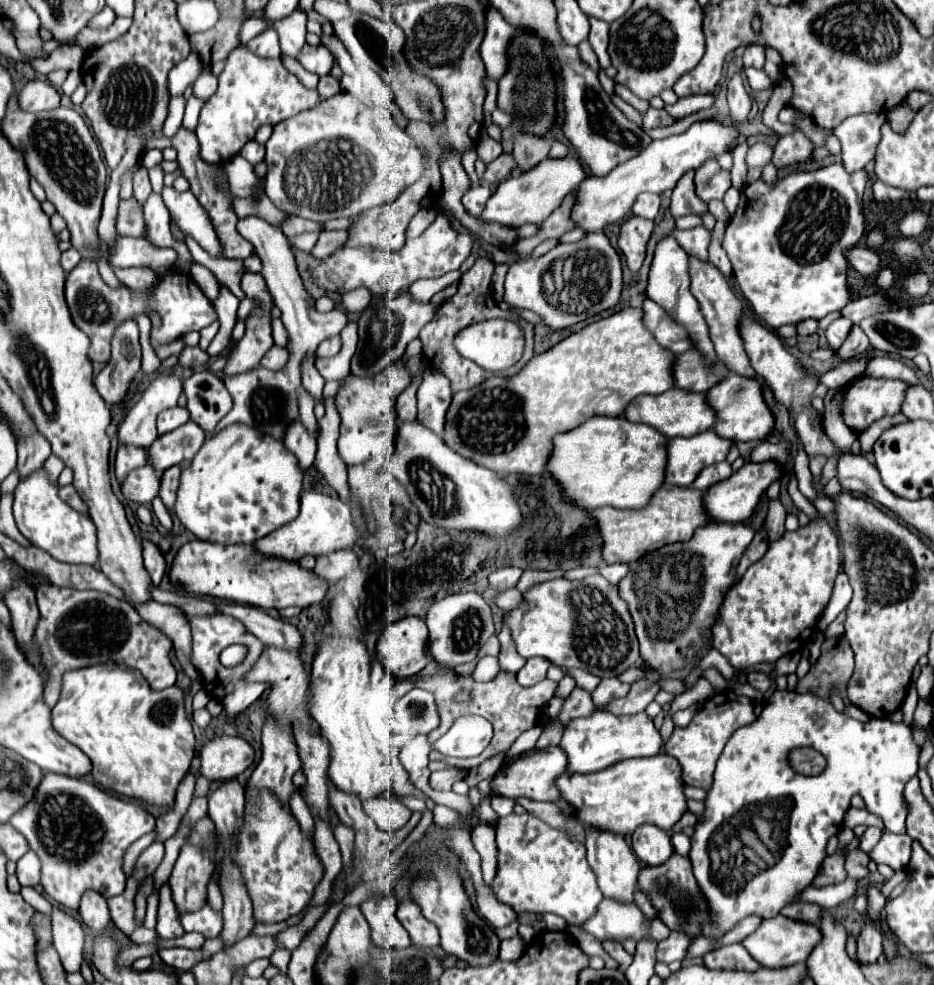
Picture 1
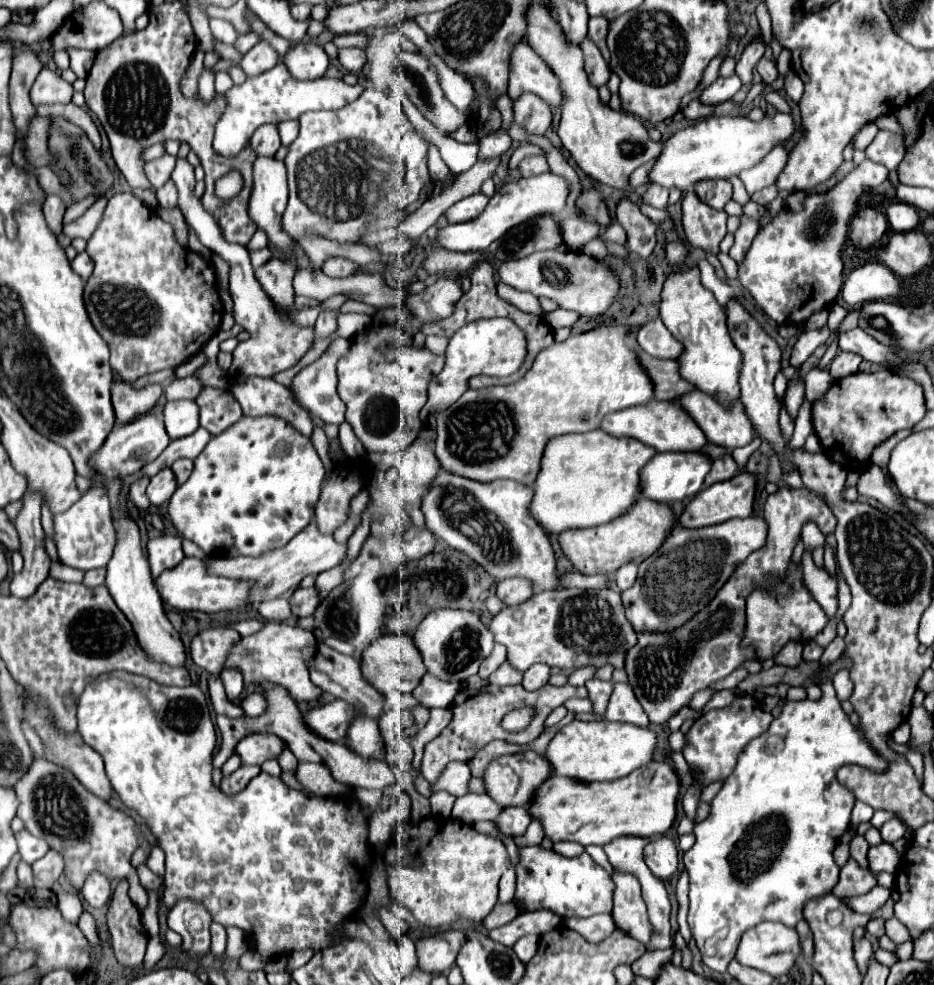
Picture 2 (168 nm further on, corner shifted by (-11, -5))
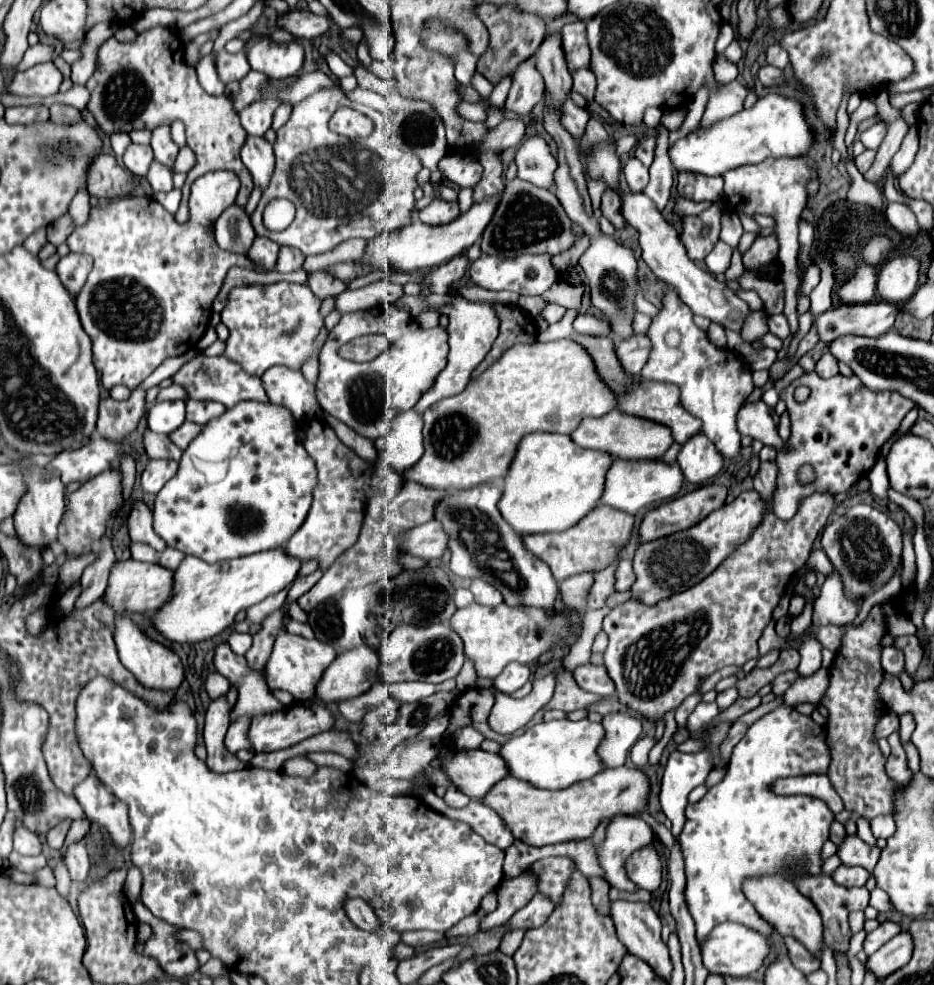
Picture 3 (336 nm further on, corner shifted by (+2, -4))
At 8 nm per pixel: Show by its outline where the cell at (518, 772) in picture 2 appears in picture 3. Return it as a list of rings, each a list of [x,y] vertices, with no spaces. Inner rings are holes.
[[[483,749],[455,751],[443,761],[443,771],[451,783],[471,799],[483,799],[495,783],[509,777],[507,763]]]

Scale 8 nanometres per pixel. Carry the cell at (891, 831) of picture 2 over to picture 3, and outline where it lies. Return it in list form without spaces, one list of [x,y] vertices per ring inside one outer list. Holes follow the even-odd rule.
[[[879,815],[875,819],[871,819],[871,829],[873,829],[873,835],[879,839],[889,839],[893,833],[895,833],[895,821],[893,817],[889,815]]]

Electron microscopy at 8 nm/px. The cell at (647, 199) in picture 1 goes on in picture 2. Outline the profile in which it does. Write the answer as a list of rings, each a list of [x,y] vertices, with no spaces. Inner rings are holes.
[[[648,184],[648,190],[644,194],[644,200],[654,208],[666,208],[668,202],[668,190],[660,188],[658,184]]]

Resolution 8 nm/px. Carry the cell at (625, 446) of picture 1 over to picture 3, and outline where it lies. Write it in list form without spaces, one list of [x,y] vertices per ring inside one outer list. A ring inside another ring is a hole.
[[[531,433],[523,437],[519,451],[505,479],[505,491],[499,501],[503,519],[521,535],[567,531],[603,497],[605,477],[615,455],[579,447],[569,435]]]

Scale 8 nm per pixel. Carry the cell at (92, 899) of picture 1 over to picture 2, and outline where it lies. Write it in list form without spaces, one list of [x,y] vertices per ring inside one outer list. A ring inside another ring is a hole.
[[[90,872],[90,874],[88,874],[88,880],[84,882],[82,896],[84,896],[84,900],[86,900],[90,906],[94,906],[94,908],[100,908],[100,906],[108,904],[110,896],[112,896],[110,880],[108,880],[106,876],[102,876],[100,872]]]

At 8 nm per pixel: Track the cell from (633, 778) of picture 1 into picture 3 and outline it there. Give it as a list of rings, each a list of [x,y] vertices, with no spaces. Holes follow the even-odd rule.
[[[621,765],[615,769],[601,771],[599,775],[595,775],[595,779],[587,779],[583,783],[575,783],[567,789],[557,791],[539,789],[523,779],[507,777],[483,797],[483,803],[493,807],[501,815],[515,839],[521,839],[527,845],[543,847],[553,843],[591,839],[595,829],[605,819],[611,821],[619,815],[641,815],[647,809],[649,791],[651,785],[645,771]]]

